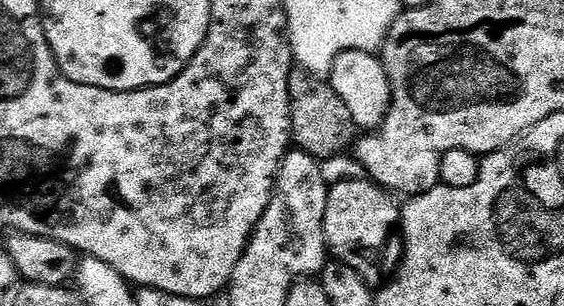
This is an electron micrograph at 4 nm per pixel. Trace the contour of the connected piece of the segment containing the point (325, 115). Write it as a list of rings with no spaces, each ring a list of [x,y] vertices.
[[[301,69],[290,72],[290,134],[295,148],[308,153],[313,159],[327,161],[342,155],[346,150],[353,148],[356,143],[356,128],[352,121],[352,113],[344,106],[344,101],[332,89],[325,78],[315,77]]]

